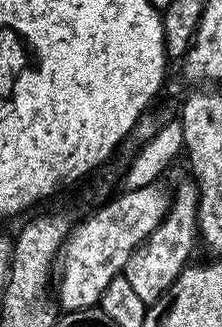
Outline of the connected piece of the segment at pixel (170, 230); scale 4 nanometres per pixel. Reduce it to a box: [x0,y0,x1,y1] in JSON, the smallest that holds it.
[122,182,200,305]

